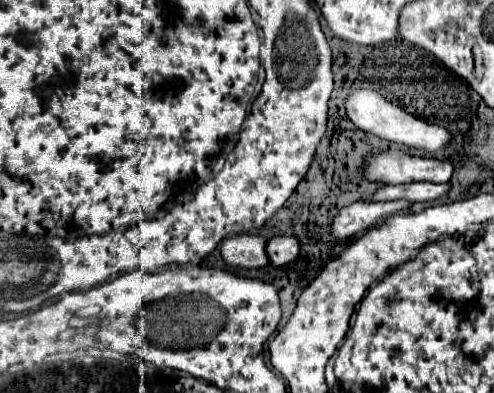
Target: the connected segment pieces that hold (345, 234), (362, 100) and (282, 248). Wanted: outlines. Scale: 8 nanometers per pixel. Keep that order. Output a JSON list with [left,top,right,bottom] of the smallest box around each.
[[330,201,410,239],[344,89,450,151],[266,237,300,267]]

